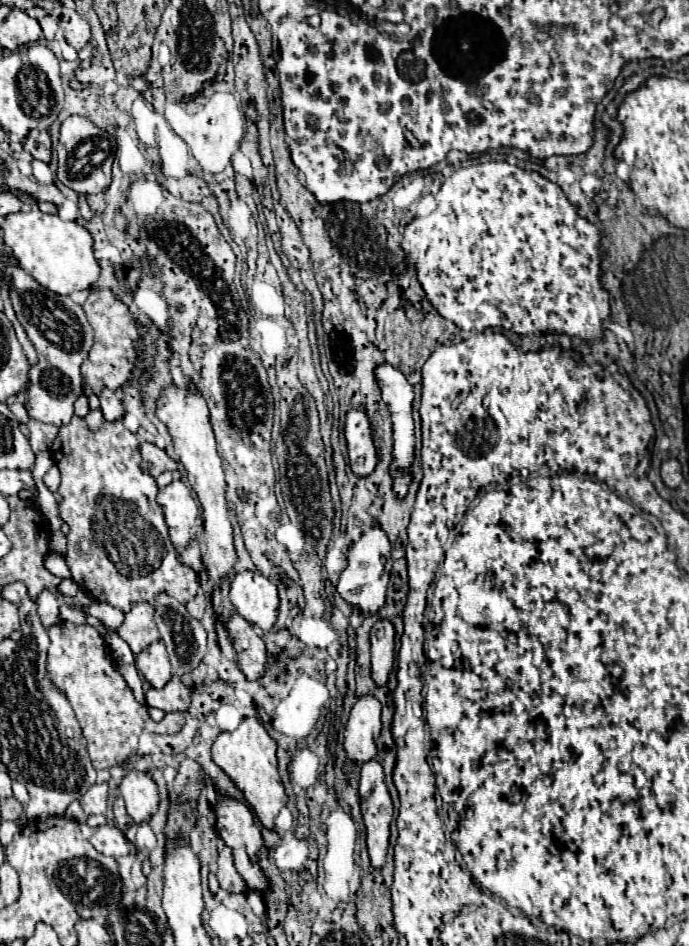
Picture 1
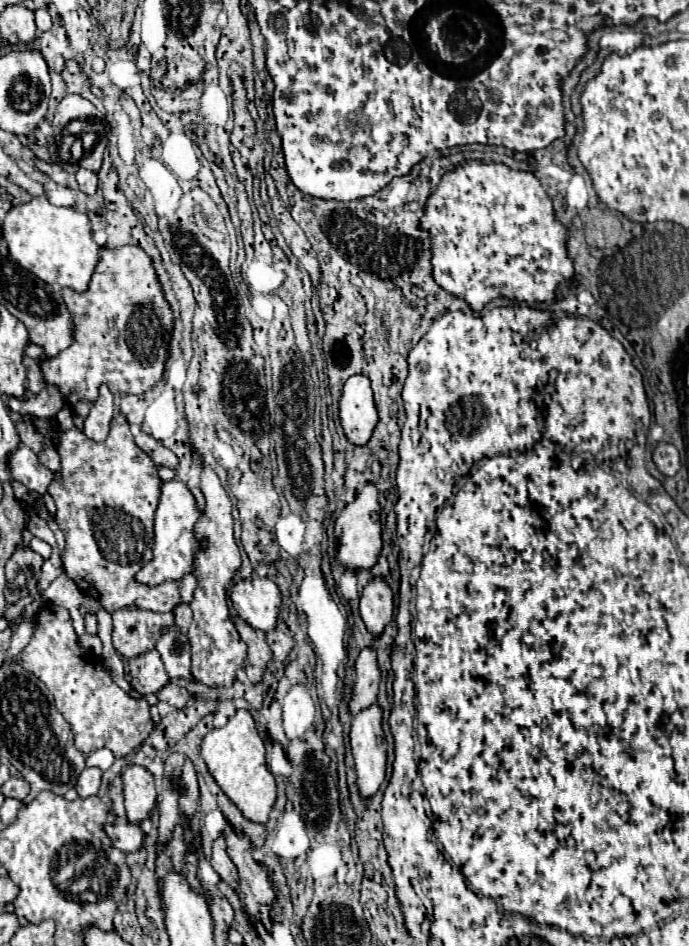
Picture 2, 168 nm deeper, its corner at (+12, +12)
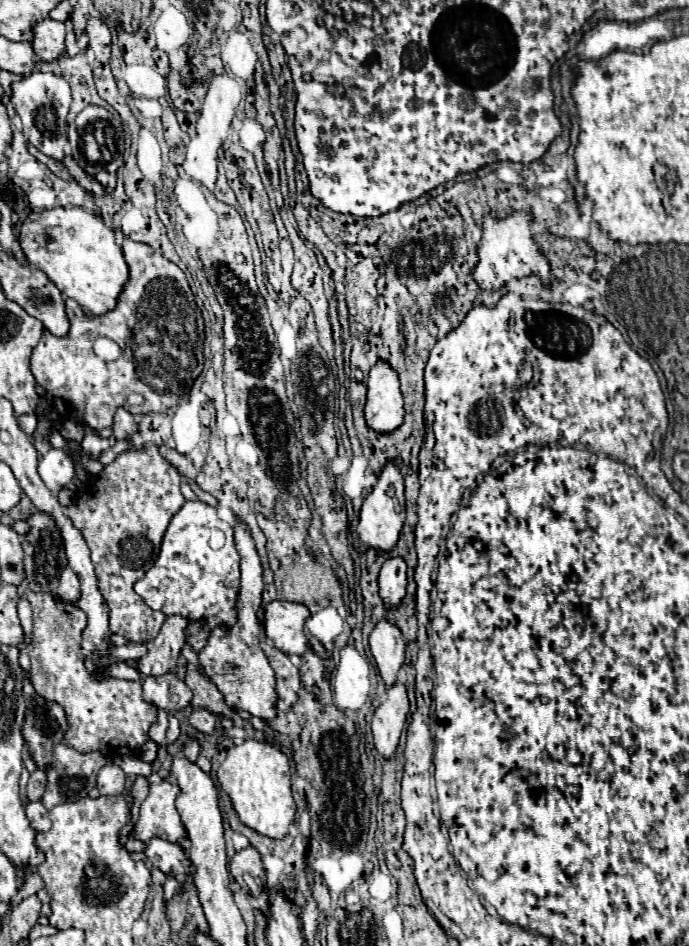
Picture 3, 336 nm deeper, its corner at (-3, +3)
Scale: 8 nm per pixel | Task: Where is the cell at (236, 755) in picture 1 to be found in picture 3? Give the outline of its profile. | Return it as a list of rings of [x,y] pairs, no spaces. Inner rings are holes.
[[[248,738],[240,746],[232,746],[226,752],[226,760],[220,764],[218,782],[224,792],[228,792],[234,810],[240,820],[268,838],[284,838],[288,826],[294,820],[296,804],[290,792],[290,764],[286,754],[270,740]]]

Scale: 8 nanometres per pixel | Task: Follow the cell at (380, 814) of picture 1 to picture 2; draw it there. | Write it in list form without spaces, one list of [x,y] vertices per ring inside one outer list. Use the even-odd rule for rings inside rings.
[[[373,703],[359,711],[351,723],[351,751],[355,757],[357,785],[361,795],[375,795],[385,779],[387,741],[381,727],[383,709]]]

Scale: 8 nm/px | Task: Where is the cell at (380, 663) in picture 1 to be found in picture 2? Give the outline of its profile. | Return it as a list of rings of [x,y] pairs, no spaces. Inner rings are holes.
[[[373,577],[363,593],[359,603],[361,617],[367,625],[367,629],[373,635],[381,635],[385,625],[393,619],[393,591],[381,577]]]

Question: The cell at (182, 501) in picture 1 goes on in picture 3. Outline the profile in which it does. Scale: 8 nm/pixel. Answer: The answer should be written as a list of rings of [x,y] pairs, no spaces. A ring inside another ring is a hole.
[[[200,500],[186,502],[164,534],[160,554],[152,570],[136,582],[134,590],[152,608],[164,614],[180,614],[188,620],[206,622],[206,630],[216,624],[236,622],[236,596],[240,584],[240,556],[234,546],[232,526],[218,518],[216,508]]]

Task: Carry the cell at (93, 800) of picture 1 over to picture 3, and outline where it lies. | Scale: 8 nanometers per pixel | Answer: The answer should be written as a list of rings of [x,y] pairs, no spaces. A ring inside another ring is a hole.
[[[108,764],[98,772],[98,790],[102,796],[122,794],[124,782],[126,782],[126,774],[116,764]]]

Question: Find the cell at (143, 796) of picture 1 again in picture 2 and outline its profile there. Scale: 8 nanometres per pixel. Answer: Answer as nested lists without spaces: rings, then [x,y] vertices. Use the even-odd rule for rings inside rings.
[[[129,765],[123,771],[125,781],[125,809],[129,823],[141,823],[151,817],[157,805],[157,789],[153,775],[139,765]]]

